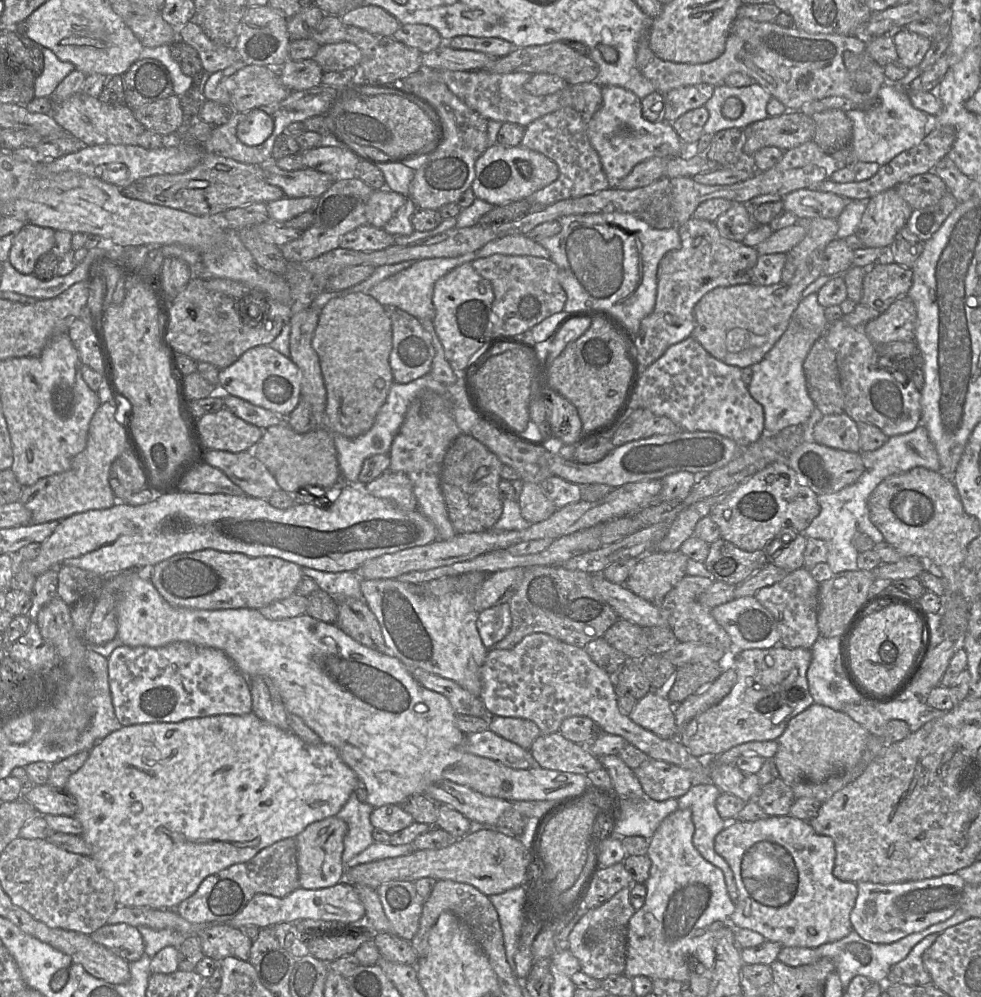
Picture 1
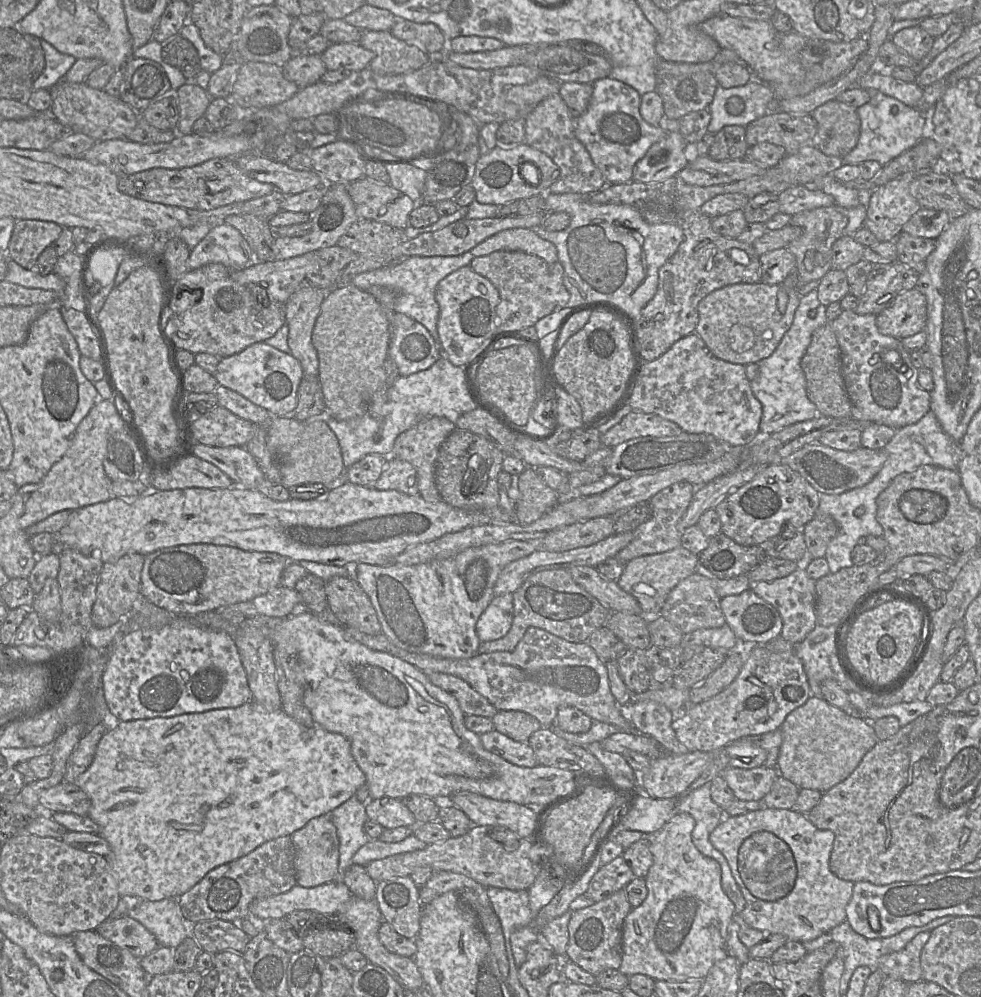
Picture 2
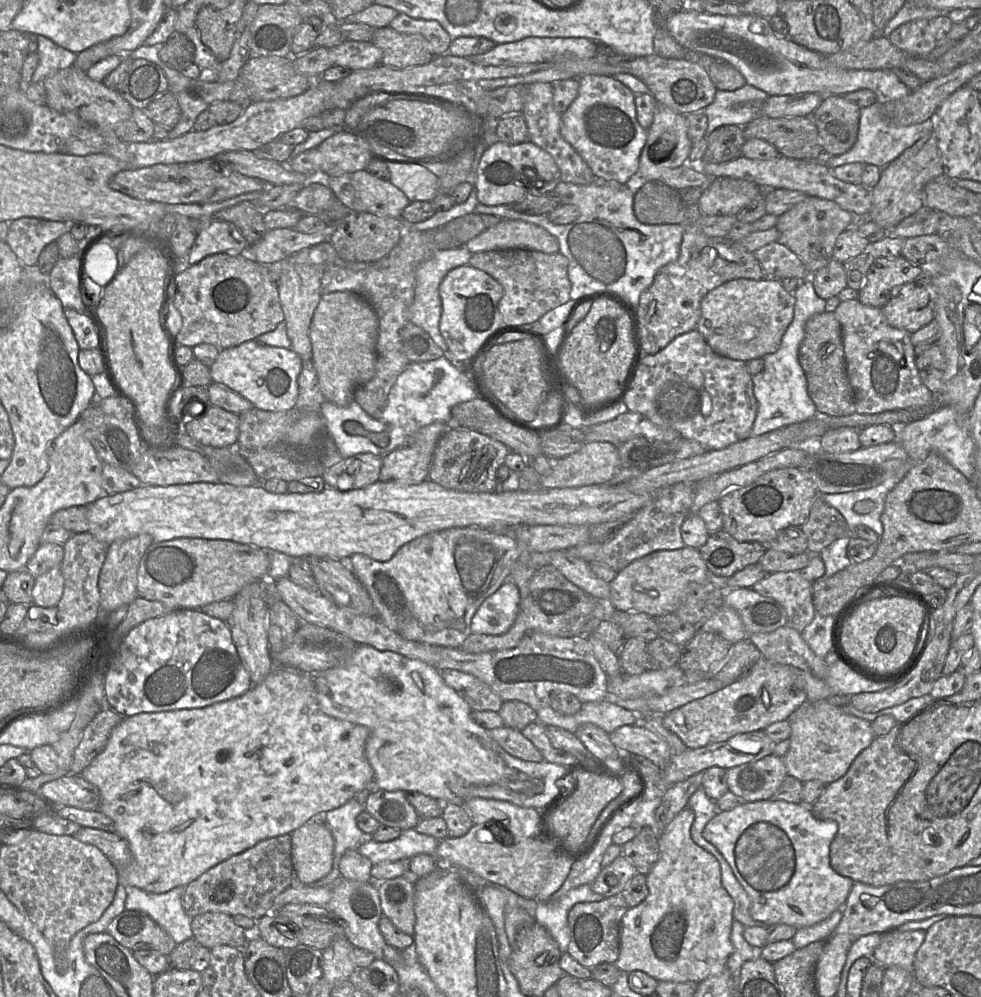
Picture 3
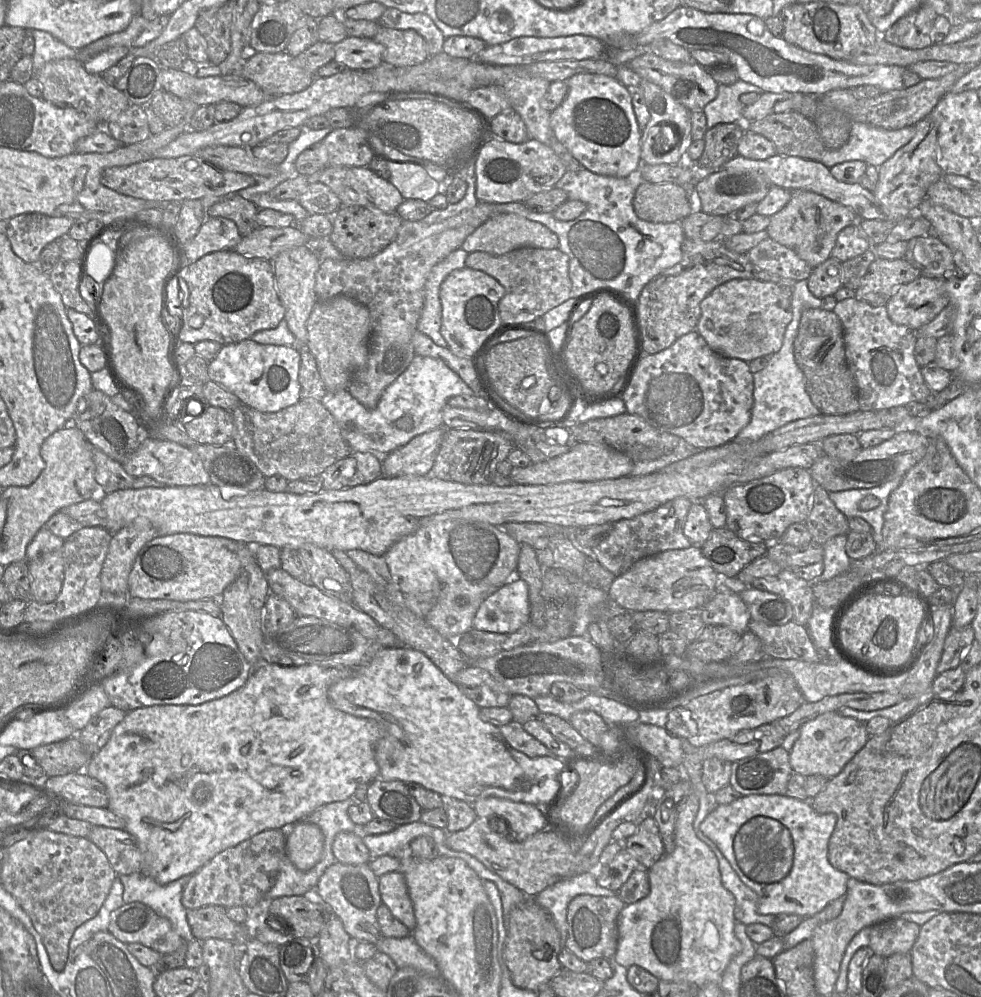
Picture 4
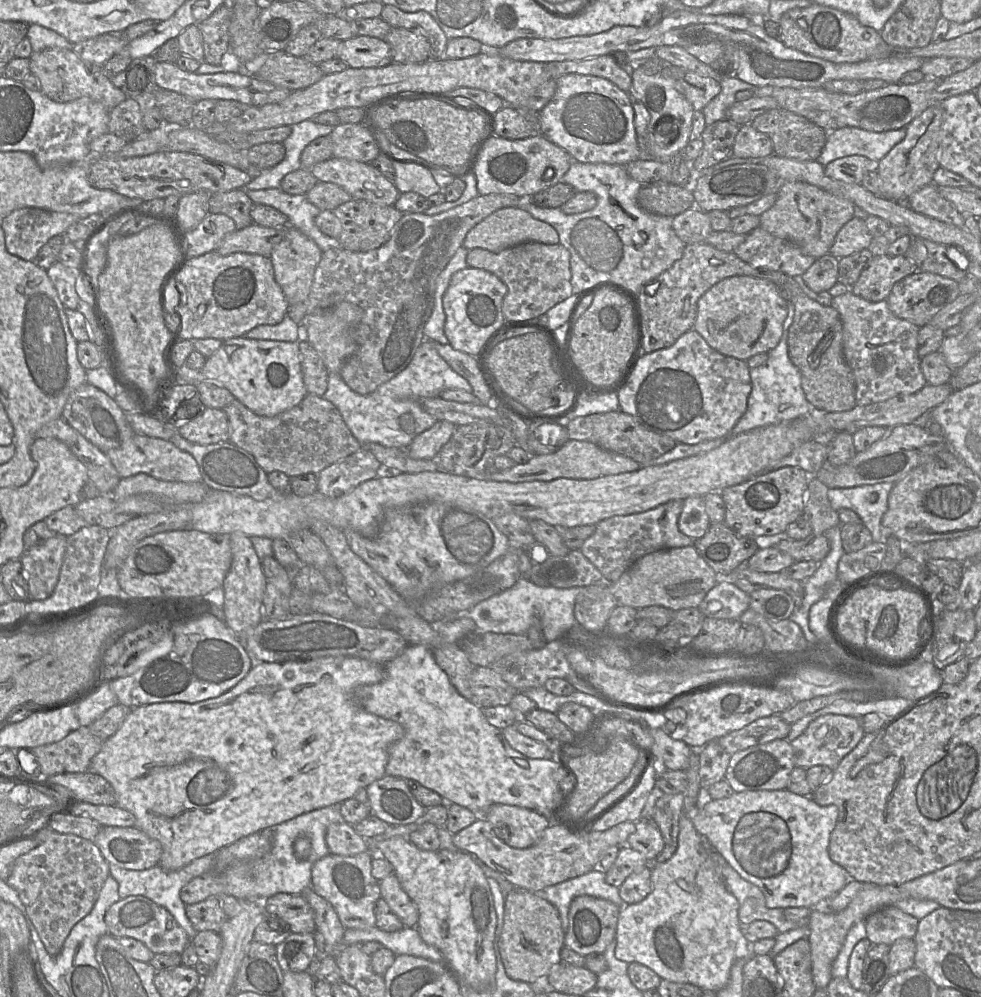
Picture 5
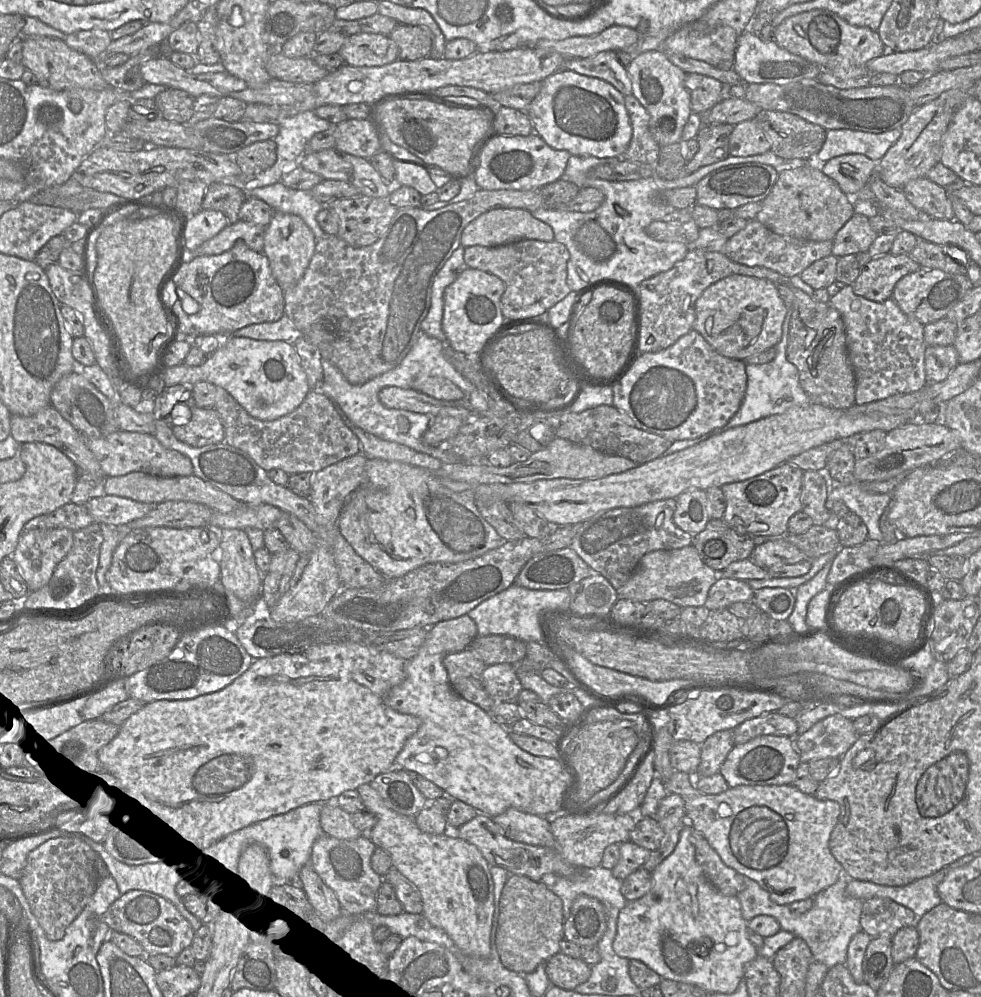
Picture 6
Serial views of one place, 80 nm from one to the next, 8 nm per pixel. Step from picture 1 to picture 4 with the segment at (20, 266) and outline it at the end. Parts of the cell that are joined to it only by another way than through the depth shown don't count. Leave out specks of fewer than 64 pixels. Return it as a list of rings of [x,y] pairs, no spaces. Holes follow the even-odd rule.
[[[25,213],[8,220],[6,235],[13,252],[25,263],[37,264],[43,248],[68,234],[75,220],[40,213]]]

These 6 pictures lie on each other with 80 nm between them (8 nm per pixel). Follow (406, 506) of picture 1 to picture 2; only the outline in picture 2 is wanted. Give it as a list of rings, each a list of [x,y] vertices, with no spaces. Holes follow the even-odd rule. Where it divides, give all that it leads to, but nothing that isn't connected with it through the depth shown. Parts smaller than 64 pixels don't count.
[[[390,456],[378,480],[371,485],[378,490],[397,490],[409,495],[418,494],[418,475],[415,467]]]

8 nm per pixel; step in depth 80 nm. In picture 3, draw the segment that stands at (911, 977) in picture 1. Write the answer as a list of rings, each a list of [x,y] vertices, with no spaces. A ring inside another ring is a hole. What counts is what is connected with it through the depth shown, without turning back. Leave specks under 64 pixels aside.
[[[894,929],[881,936],[872,954],[872,961],[882,968],[901,967],[913,973],[917,950],[925,939],[924,930],[899,931]]]

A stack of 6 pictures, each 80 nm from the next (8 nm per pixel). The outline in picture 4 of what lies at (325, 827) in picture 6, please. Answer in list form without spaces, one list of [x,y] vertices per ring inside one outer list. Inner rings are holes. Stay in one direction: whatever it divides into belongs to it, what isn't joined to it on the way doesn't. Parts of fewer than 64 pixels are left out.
[[[340,832],[332,844],[337,862],[343,864],[369,864],[372,860],[369,850],[359,832]]]

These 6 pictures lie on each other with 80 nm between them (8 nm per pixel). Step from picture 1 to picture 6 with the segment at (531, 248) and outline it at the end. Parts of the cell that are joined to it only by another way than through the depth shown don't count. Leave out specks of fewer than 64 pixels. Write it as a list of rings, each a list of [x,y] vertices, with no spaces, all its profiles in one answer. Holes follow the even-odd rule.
[[[518,208],[491,209],[468,224],[461,237],[461,245],[496,247],[519,240],[536,239],[539,241],[553,241],[552,228],[543,221],[535,218],[530,211]]]

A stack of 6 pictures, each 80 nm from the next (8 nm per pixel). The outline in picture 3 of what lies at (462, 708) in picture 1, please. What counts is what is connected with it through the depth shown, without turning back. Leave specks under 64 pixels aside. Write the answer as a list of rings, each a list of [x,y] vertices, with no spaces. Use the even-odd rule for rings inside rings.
[[[443,670],[440,674],[447,686],[462,697],[472,711],[498,712],[504,701],[488,685],[471,674]]]

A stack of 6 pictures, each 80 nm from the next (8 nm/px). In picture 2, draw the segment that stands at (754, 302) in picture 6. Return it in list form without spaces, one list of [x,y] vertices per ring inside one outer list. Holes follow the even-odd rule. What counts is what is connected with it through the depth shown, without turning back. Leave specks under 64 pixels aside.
[[[733,284],[717,289],[698,304],[696,333],[711,353],[723,361],[748,365],[768,358],[790,328],[800,296],[797,289],[781,284]]]

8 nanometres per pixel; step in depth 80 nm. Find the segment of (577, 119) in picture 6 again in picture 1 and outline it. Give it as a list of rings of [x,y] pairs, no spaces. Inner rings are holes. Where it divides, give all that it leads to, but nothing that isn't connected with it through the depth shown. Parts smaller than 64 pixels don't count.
[[[618,86],[602,88],[602,104],[587,122],[589,141],[598,153],[603,170],[611,182],[626,177],[639,163],[652,157],[674,158],[683,153],[683,142],[671,123],[651,123],[642,116],[641,99]]]

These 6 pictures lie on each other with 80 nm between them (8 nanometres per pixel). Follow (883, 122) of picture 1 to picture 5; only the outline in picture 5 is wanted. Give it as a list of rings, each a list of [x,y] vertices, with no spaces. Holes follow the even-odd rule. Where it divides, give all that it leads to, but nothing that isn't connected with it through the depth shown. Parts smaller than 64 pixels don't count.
[[[856,127],[840,128],[828,132],[826,144],[817,161],[825,167],[836,159],[859,155],[878,163],[905,135],[905,127],[886,132],[871,132]]]

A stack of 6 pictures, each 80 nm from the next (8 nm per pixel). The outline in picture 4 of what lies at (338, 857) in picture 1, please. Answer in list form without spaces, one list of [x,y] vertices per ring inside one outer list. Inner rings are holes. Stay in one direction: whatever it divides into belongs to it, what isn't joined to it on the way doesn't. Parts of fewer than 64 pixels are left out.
[[[301,821],[289,828],[286,854],[300,870],[313,868],[322,858],[324,835],[314,823]]]

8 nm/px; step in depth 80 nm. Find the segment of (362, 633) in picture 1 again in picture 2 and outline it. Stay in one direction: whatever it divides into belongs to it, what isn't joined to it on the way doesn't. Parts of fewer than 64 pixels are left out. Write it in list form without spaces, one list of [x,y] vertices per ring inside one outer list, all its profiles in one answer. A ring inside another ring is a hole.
[[[338,575],[325,582],[328,609],[337,621],[369,635],[381,633],[376,611],[354,578]]]

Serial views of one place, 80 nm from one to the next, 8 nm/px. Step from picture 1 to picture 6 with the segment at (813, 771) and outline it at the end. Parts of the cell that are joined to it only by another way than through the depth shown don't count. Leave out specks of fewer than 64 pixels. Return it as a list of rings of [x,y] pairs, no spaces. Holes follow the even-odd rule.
[[[834,714],[818,721],[805,733],[795,736],[794,745],[801,762],[809,763],[823,758],[840,759],[858,737],[853,720]]]

